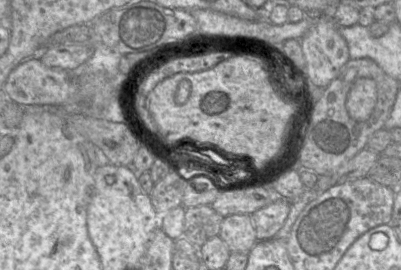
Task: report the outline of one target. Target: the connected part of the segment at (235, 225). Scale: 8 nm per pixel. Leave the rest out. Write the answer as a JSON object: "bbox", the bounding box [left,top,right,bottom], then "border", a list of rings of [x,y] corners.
{"bbox":[218,214,258,253],"border":[[[234,214],[224,217],[218,236],[226,243],[231,253],[249,253],[258,242],[249,214]]]}

